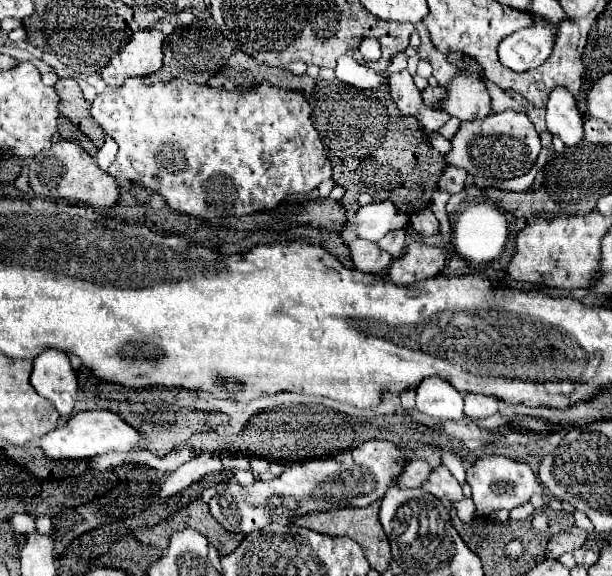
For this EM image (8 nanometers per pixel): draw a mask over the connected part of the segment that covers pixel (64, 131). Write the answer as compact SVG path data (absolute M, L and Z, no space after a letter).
M59 120L57 138L59 138L59 140L73 140L73 142L81 144L89 154L91 154L91 152L97 152L97 146L93 146L93 142L91 142L87 136L83 136L69 120Z

